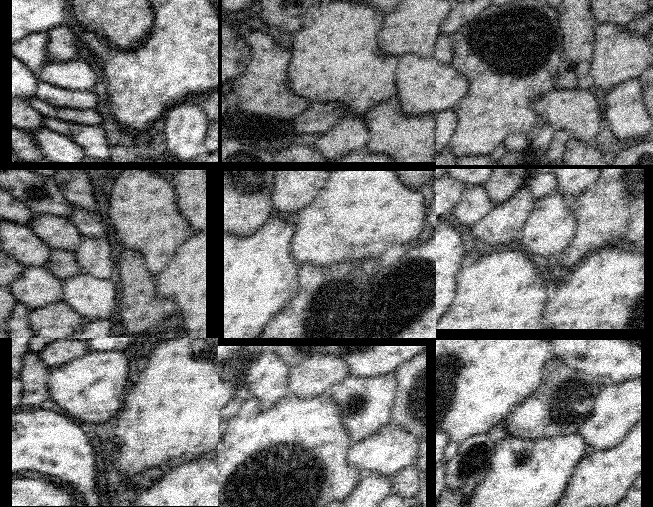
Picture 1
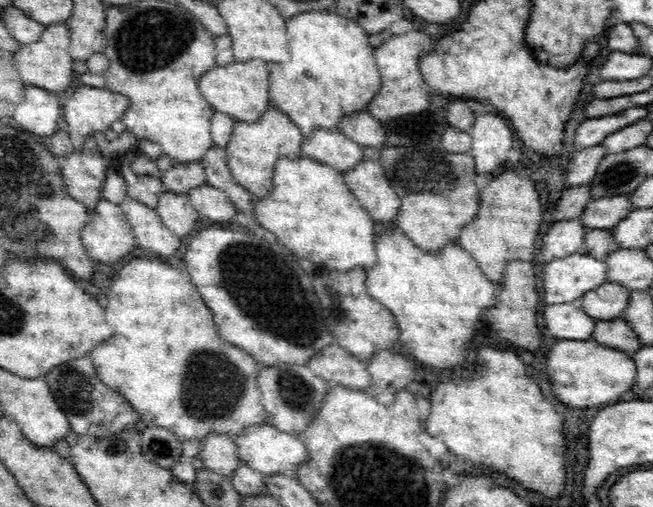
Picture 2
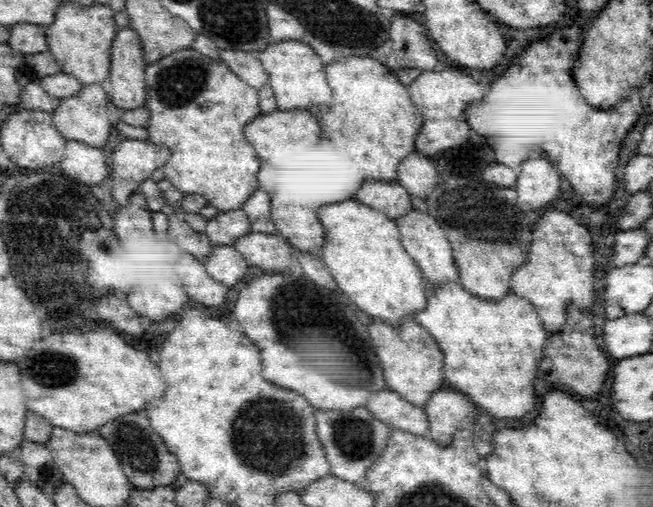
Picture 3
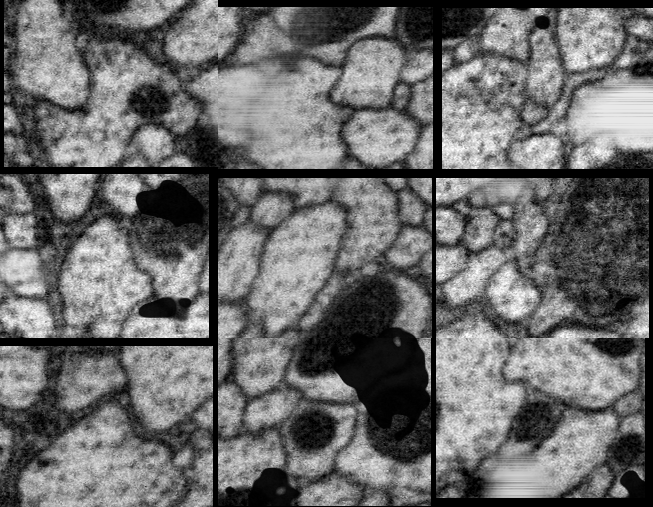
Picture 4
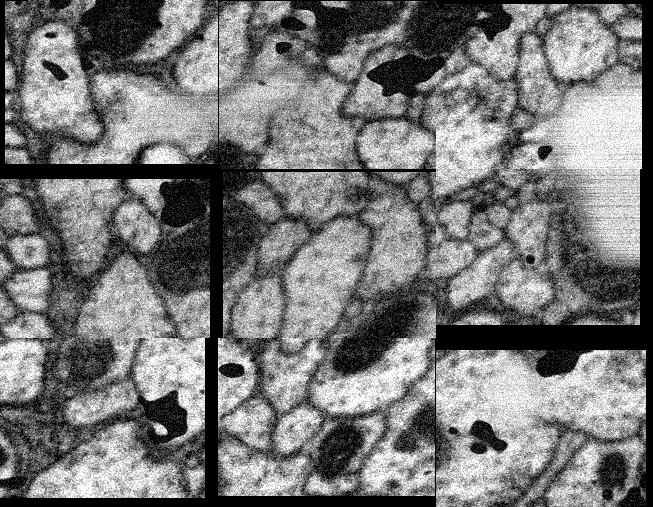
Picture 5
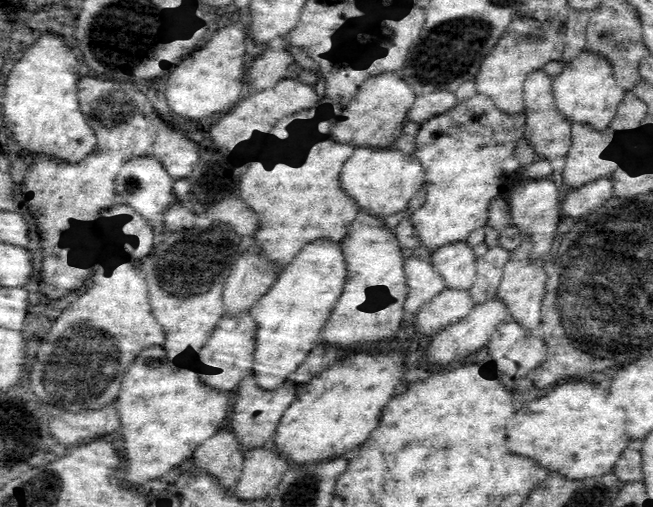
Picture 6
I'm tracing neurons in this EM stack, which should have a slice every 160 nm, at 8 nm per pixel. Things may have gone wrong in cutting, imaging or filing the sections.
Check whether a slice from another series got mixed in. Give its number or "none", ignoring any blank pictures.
none

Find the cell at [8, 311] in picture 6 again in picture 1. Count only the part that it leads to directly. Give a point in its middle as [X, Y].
[95, 337]

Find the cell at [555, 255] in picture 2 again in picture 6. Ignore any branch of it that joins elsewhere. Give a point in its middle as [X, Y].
[11, 228]

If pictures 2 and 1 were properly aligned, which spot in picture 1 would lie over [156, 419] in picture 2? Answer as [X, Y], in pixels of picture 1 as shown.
[477, 437]

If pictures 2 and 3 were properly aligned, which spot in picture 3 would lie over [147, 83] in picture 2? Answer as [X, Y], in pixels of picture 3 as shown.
[177, 123]

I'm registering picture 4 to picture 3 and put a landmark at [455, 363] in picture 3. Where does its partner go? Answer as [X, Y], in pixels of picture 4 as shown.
[227, 346]

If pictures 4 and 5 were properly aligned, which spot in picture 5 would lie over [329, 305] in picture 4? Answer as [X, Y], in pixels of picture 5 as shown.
[369, 306]

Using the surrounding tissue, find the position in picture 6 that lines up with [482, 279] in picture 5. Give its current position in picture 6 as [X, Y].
[486, 318]

